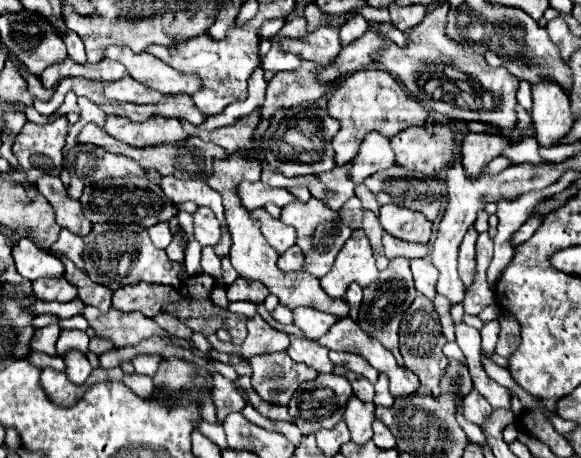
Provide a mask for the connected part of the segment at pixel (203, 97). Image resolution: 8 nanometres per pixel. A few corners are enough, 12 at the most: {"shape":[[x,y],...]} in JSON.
{"shape":[[232,25],[146,51],[180,72],[198,73],[192,99],[218,115],[248,97],[260,67],[256,25]]}

